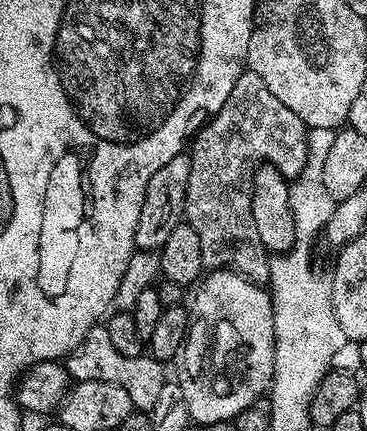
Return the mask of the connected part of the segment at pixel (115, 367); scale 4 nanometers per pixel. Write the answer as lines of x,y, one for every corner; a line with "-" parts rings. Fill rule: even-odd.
105,325
93,327
76,345
72,354
66,356
64,366
71,380
83,383
84,381
108,381
112,385
120,385
120,389
128,392
128,397
132,397
132,405
140,411
150,412
152,405
156,405
160,389
168,381
168,375
164,368
163,360
154,358
149,353
143,353
136,357
124,357
113,347
111,339
108,338
108,329

